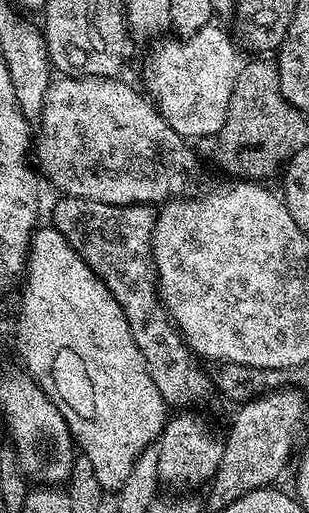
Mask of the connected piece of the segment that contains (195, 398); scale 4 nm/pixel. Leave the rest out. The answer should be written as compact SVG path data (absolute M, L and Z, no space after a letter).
M66 196L58 200L50 225L69 240L77 256L93 268L105 288L113 292L113 300L121 304L121 312L129 320L129 332L133 332L133 344L145 356L145 368L149 368L149 376L157 384L163 401L171 408L199 408L213 394L213 378L203 371L200 359L183 339L159 298L159 283L155 281L151 261L156 211L147 204L118 206Z

